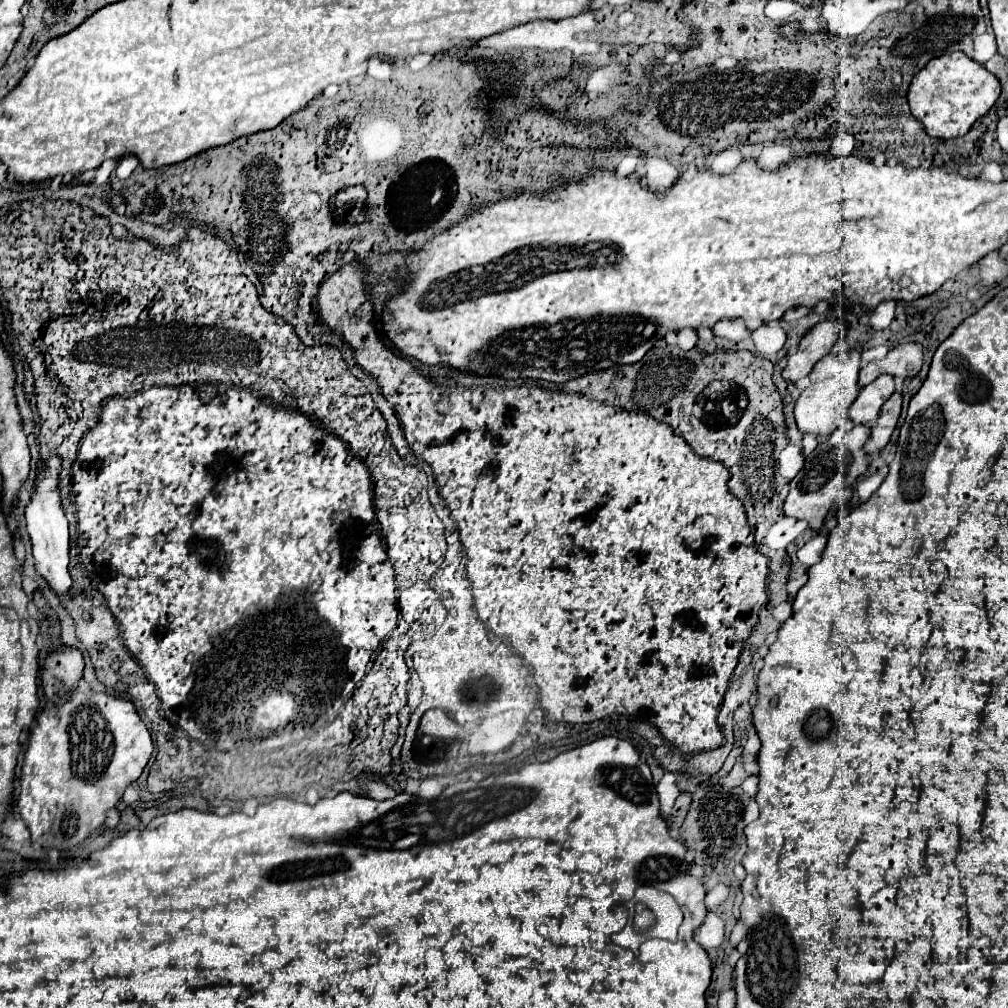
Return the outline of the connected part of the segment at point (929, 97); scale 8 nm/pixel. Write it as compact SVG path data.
M962 51L946 53L934 57L916 73L908 89L908 105L914 119L924 125L924 131L930 137L954 139L970 131L976 119L986 115L1000 95L998 79L984 69L984 65L972 61Z

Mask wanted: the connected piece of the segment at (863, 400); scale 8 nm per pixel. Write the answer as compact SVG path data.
M880 375L876 381L860 389L856 401L850 407L850 419L854 425L870 425L878 419L880 407L894 393L892 375Z

